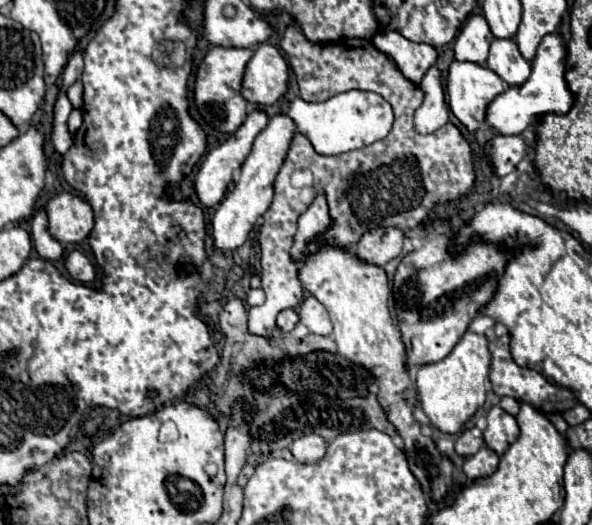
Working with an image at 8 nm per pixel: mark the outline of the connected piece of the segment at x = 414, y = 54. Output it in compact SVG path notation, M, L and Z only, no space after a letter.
M379 32L373 38L373 44L377 50L387 54L395 60L397 68L403 72L407 80L421 82L421 76L435 64L437 52L429 44L411 42L403 38L399 32Z

